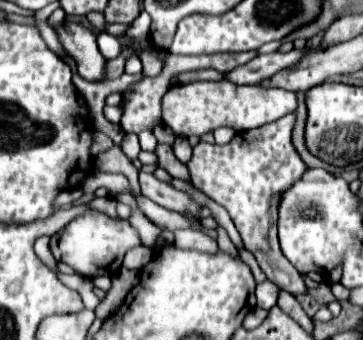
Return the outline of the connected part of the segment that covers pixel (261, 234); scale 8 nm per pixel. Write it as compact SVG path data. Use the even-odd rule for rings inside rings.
M286 114L272 124L254 128L252 132L238 132L236 138L224 146L198 142L194 146L192 160L188 162L188 170L192 184L228 210L244 246L252 250L266 278L278 288L300 296L308 294L308 288L304 286L300 272L296 272L296 268L292 268L292 264L288 264L286 256L282 254L276 230L282 194L292 188L308 170L292 144L294 124L296 114Z

